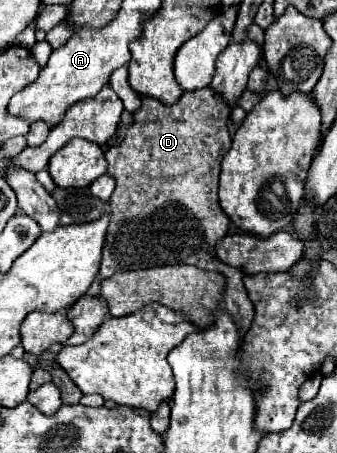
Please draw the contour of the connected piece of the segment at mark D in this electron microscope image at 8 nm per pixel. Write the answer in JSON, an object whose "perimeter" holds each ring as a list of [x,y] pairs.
{"perimeter":[[[211,87],[183,93],[181,99],[173,105],[165,105],[149,95],[141,95],[141,99],[143,103],[133,113],[135,121],[127,129],[123,143],[105,151],[105,159],[109,163],[107,173],[115,177],[117,187],[109,199],[111,223],[107,229],[99,273],[107,279],[109,275],[115,275],[119,271],[135,271],[163,265],[195,265],[205,271],[223,273],[227,279],[223,295],[225,309],[227,313],[231,313],[233,321],[237,323],[239,335],[243,337],[249,331],[251,319],[255,315],[253,303],[249,301],[243,287],[243,273],[239,269],[227,267],[215,257],[215,243],[225,237],[229,229],[229,217],[223,213],[217,199],[221,159],[231,149],[231,137],[227,129],[229,107],[223,105],[223,99],[219,99],[219,95],[215,95]]]}

